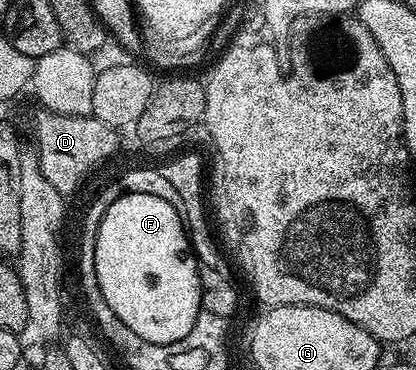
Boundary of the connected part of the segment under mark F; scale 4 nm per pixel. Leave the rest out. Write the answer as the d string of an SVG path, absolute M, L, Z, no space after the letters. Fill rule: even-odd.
M145 193L120 196L103 210L98 219L97 240L101 244L120 243L120 251L109 255L104 255L103 246L94 249L94 269L106 305L118 313L123 325L146 341L181 341L194 329L194 321L202 310L200 267L180 220L181 212L161 197Z

